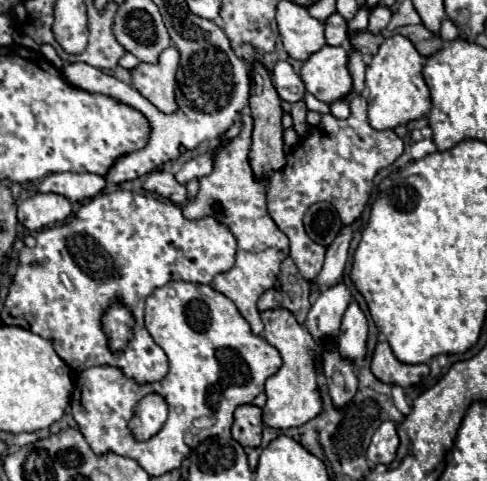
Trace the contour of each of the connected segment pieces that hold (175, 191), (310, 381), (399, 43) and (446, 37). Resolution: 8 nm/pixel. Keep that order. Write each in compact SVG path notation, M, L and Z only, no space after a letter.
M154 170L148 174L146 182L144 182L144 188L150 190L150 192L156 192L164 198L170 198L172 202L178 202L178 204L184 204L188 200L188 192L186 192L186 186L180 184L172 172L168 170Z
M274 308L262 312L264 322L264 340L270 342L282 356L282 368L266 380L266 395L260 393L252 402L253 405L262 407L262 420L266 426L276 430L286 430L294 426L302 426L308 420L316 418L322 412L322 396L318 392L318 368L316 368L316 356L318 356L318 344L312 338L312 334L296 322L292 312L286 308Z
M402 34L386 38L372 62L366 66L368 98L368 122L376 130L392 130L410 120L418 120L430 112L430 90L422 76L422 56L416 46Z
M444 20L444 22L442 22L440 38L442 38L444 42L452 42L452 40L458 38L458 30L456 30L456 26L454 26L450 20Z

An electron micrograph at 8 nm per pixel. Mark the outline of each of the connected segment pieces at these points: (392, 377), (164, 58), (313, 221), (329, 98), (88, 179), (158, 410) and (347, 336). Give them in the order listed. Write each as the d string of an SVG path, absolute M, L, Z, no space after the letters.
M380 340L376 344L374 356L372 356L372 374L386 382L386 384L398 384L402 388L414 386L420 382L422 376L430 372L428 364L404 364L398 362L390 344L386 340Z
M172 46L160 54L158 64L140 64L136 70L132 70L136 90L164 114L178 110L174 94L178 66L180 52L176 46Z
M318 202L306 210L304 228L306 228L306 234L316 244L322 244L324 248L328 248L336 238L336 232L340 232L342 222L336 208L330 202Z
M324 46L312 54L300 72L306 90L326 104L348 98L354 90L348 56L350 52L342 46Z
M58 172L46 176L36 188L26 188L24 196L36 192L54 192L70 202L84 202L98 196L104 188L106 180L96 174L74 174L74 172Z
M152 394L140 400L138 412L132 418L130 428L138 440L148 440L162 428L166 416L168 416L168 408L164 404L164 398Z
M352 300L344 312L344 320L338 334L338 348L342 356L348 356L348 360L364 358L366 354L366 336L368 336L368 320L362 312L360 304Z

